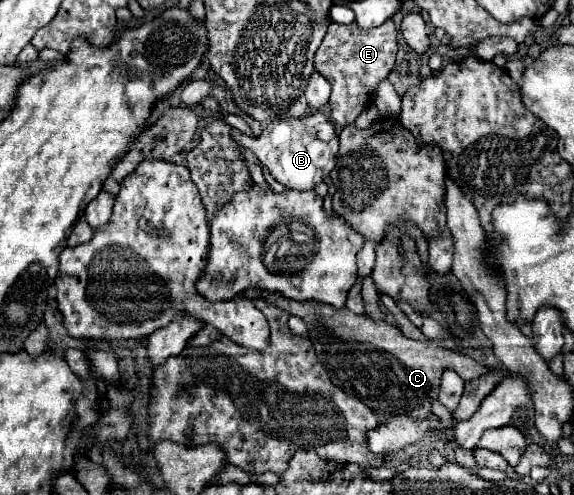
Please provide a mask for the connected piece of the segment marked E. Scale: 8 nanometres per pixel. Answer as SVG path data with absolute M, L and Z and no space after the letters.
M385 21L379 27L361 31L355 23L339 25L331 23L325 39L321 41L313 63L315 69L331 83L329 119L335 127L351 125L365 107L369 107L377 87L387 79L397 55L397 29L393 21Z

